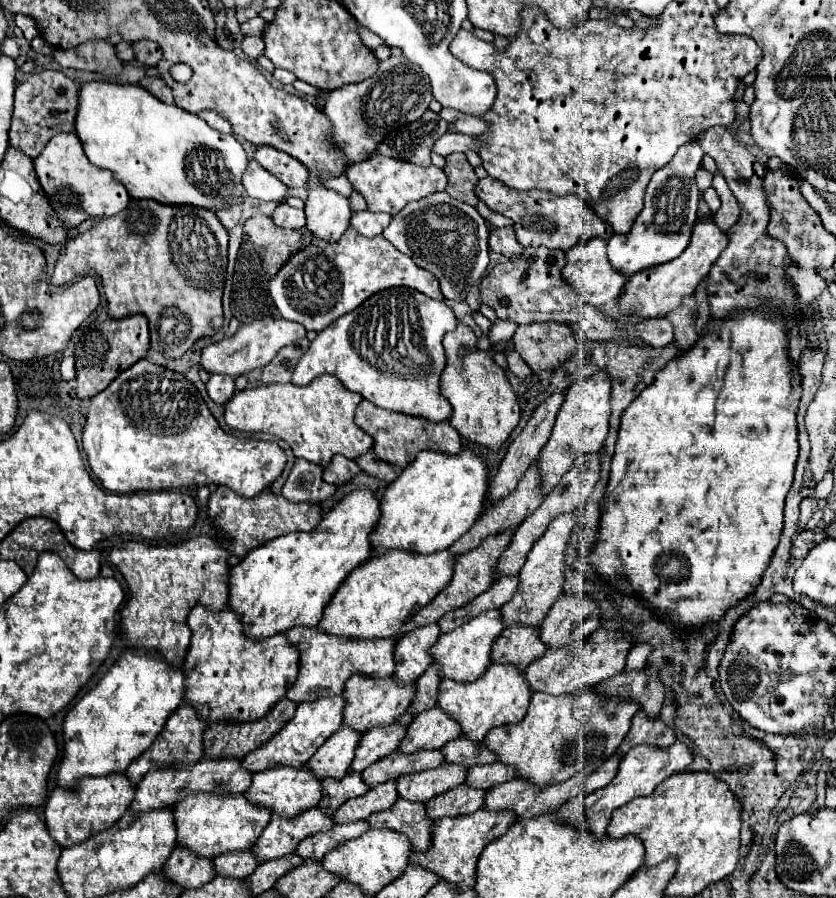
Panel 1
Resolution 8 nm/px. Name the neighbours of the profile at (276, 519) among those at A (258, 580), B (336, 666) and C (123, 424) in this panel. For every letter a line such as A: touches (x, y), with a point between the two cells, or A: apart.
A: touches (284, 535)
B: apart
C: touches (237, 493)

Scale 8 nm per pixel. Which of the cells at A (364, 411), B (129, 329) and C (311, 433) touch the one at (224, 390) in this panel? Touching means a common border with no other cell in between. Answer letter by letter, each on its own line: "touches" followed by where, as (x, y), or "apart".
A: apart
B: apart
C: touches (230, 398)

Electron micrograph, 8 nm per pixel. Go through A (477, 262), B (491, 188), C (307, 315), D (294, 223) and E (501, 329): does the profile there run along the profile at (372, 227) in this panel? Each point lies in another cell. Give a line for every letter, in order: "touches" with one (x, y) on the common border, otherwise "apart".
A: touches (386, 226)
B: apart
C: touches (362, 234)
D: apart
E: apart

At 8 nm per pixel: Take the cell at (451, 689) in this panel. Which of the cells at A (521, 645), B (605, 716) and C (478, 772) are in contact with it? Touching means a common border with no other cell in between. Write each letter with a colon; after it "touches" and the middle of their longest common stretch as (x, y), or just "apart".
A: touches (507, 664)
B: touches (511, 723)
C: apart

